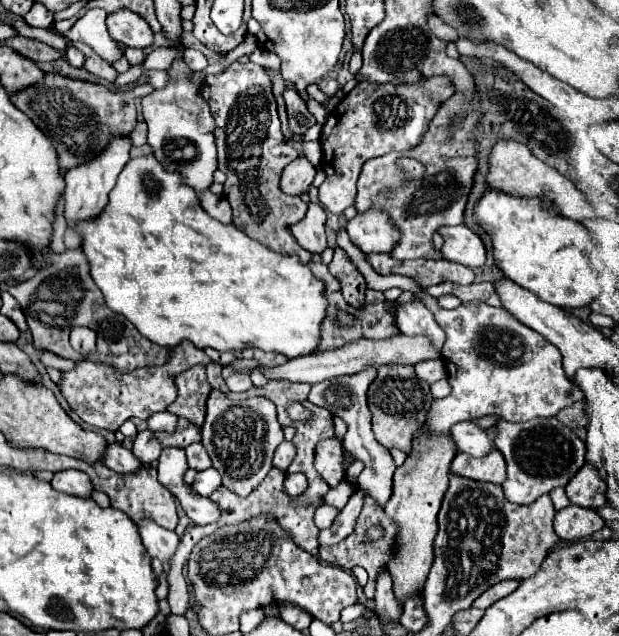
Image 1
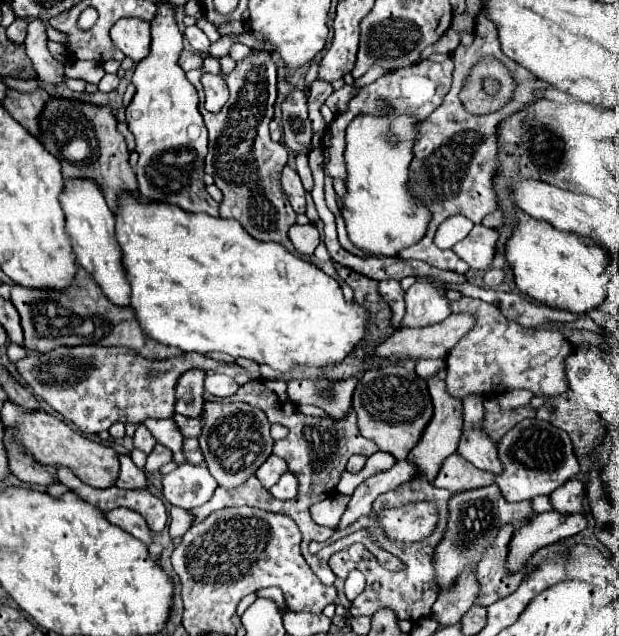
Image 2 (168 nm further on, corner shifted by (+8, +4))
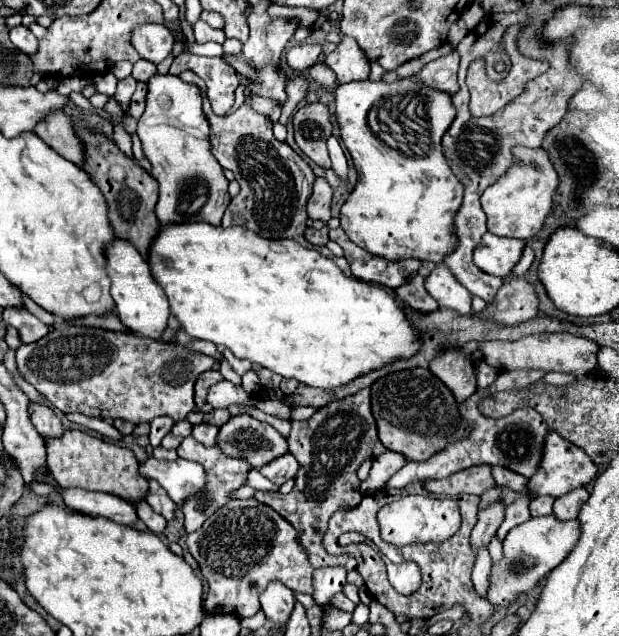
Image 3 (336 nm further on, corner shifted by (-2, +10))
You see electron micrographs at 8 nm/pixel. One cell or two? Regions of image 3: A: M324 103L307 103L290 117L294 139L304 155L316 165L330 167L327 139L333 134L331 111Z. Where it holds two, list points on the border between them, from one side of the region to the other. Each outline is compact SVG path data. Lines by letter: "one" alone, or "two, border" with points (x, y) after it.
A: one

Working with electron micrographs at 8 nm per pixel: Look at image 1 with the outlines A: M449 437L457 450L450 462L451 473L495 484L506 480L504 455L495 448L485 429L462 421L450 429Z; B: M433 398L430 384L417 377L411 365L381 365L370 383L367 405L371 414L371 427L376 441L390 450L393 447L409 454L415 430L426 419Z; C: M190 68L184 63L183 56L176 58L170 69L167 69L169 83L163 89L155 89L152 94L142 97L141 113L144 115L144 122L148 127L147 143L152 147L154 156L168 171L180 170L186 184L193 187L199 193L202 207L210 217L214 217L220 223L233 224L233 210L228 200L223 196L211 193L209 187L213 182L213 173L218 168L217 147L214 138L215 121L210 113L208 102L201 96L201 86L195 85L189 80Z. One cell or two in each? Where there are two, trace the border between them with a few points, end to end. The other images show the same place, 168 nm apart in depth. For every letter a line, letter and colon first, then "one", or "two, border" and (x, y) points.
A: two, border (494, 448), (477, 457), (463, 451), (457, 452)
B: one
C: one

